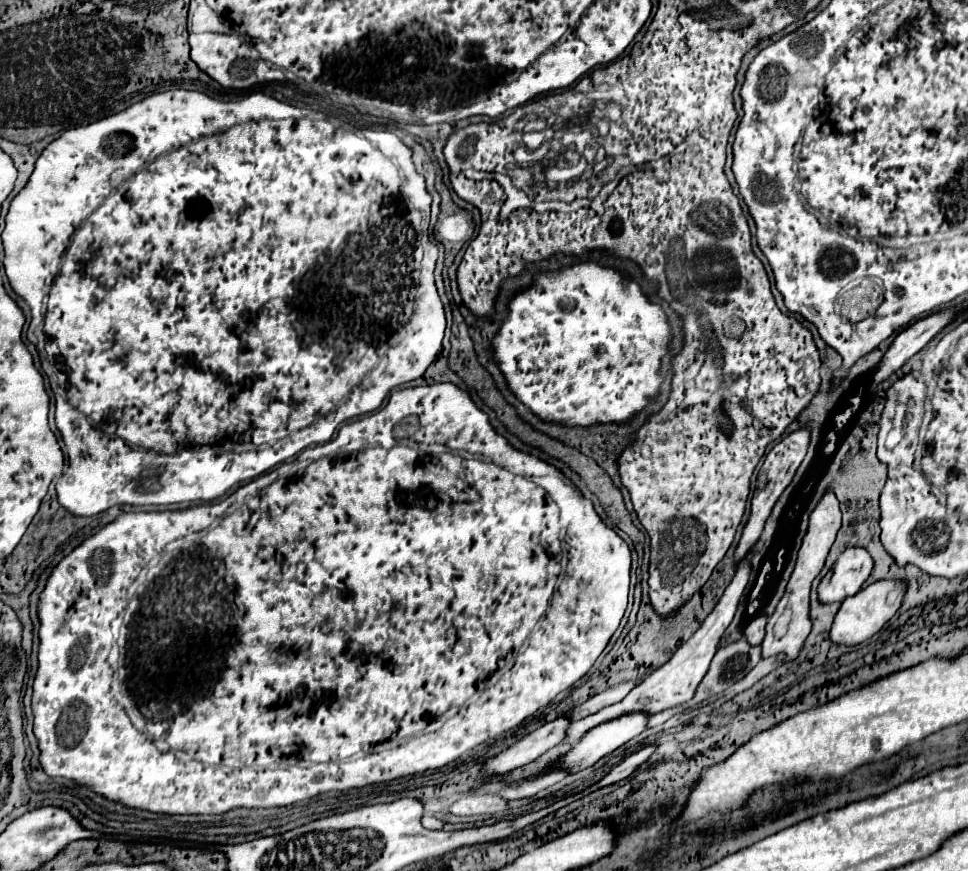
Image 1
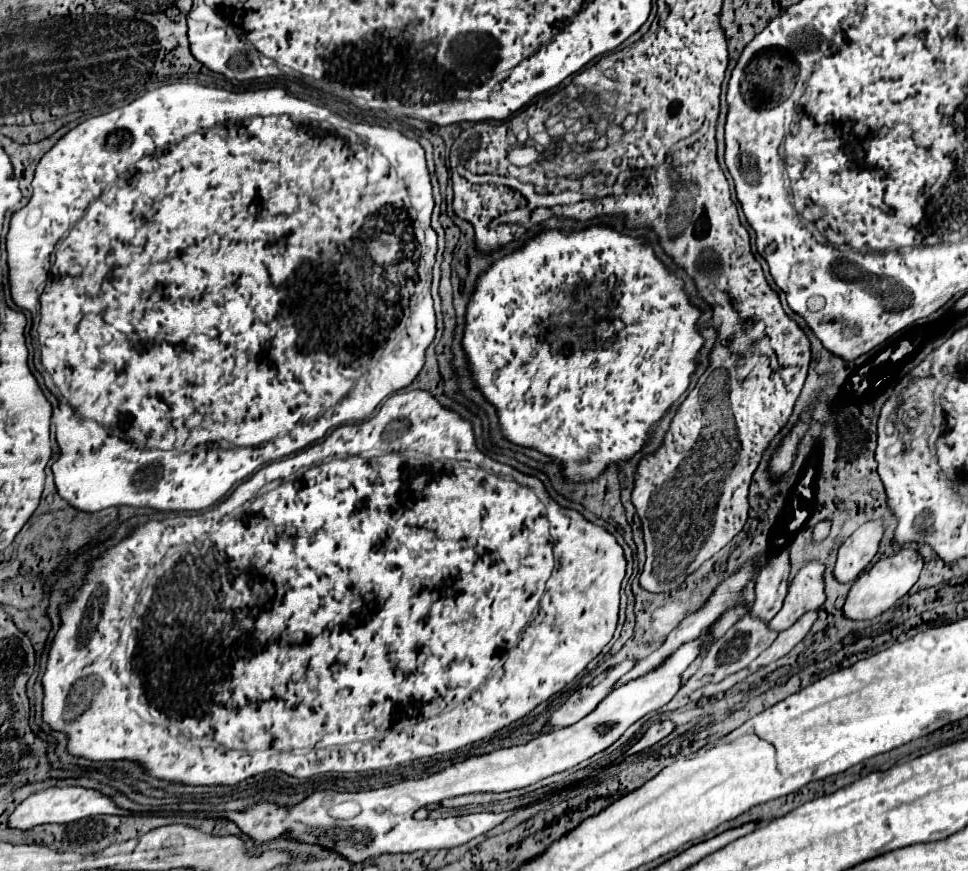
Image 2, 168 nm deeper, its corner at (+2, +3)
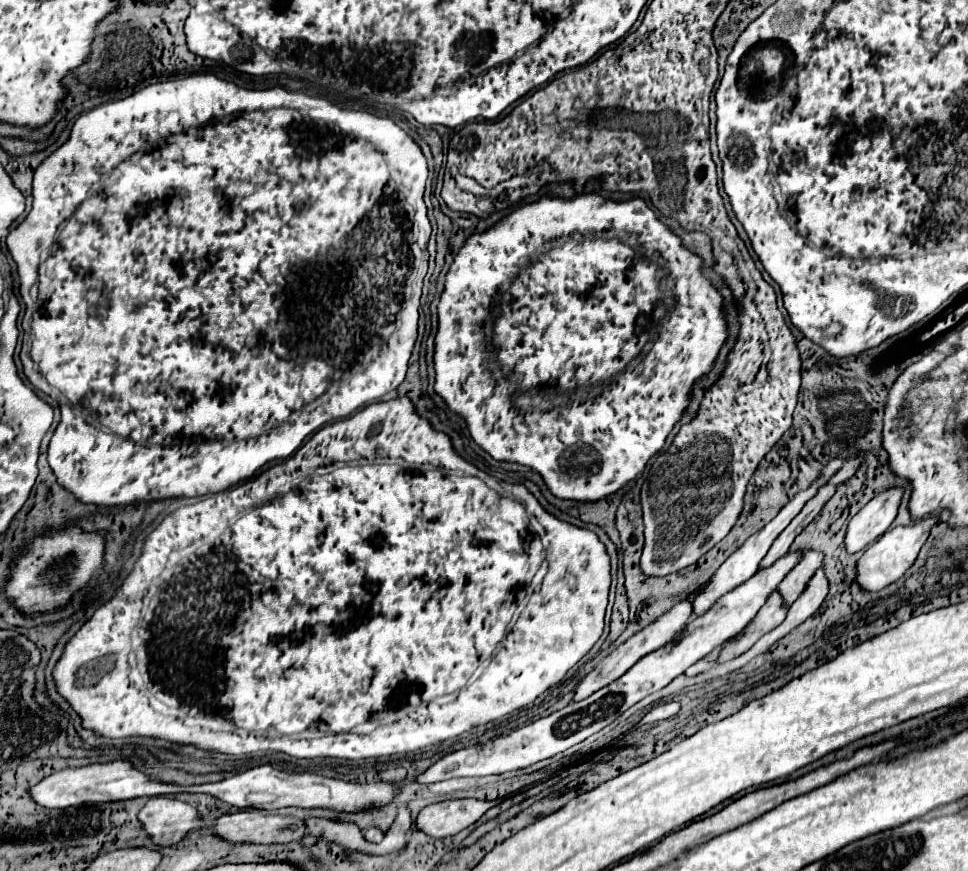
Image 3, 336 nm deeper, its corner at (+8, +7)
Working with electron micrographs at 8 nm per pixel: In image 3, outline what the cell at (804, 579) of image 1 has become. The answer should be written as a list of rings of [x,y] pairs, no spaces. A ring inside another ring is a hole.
[[[820,554],[814,556],[814,558],[802,560],[802,562],[780,582],[778,590],[780,590],[780,594],[784,596],[784,600],[786,600],[788,606],[792,604],[792,600],[796,600],[796,598],[804,592],[804,588],[806,588],[810,576],[816,572],[816,568],[818,568],[820,564],[822,564]]]

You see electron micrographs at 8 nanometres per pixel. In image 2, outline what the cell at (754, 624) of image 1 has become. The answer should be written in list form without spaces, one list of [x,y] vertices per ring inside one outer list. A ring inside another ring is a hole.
[[[788,548],[768,556],[756,580],[756,600],[750,612],[752,616],[758,616],[758,620],[768,622],[778,614],[788,592],[788,572]]]

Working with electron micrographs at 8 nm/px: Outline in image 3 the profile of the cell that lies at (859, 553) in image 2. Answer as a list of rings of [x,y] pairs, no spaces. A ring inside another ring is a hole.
[[[886,488],[876,494],[848,524],[846,550],[860,552],[862,548],[876,542],[894,522],[904,488]]]

